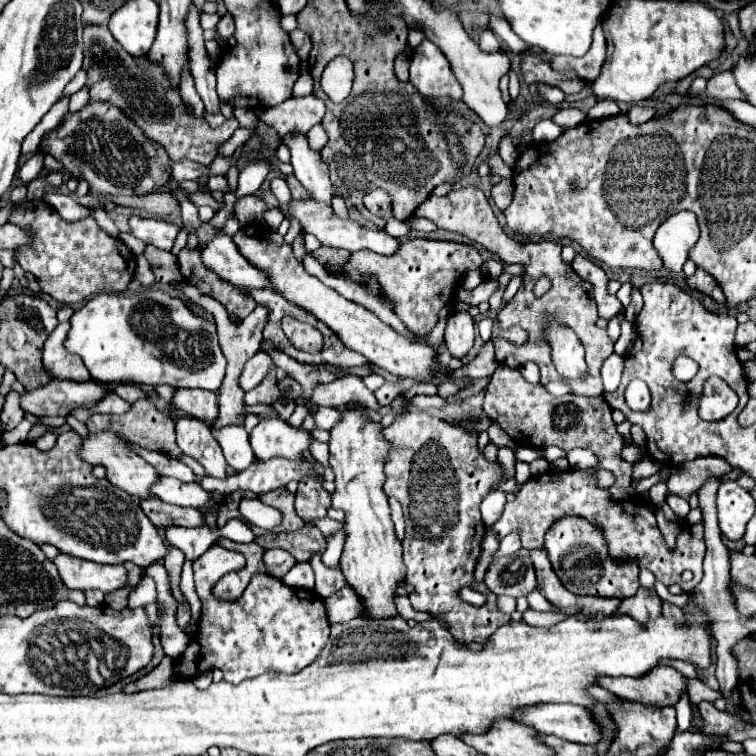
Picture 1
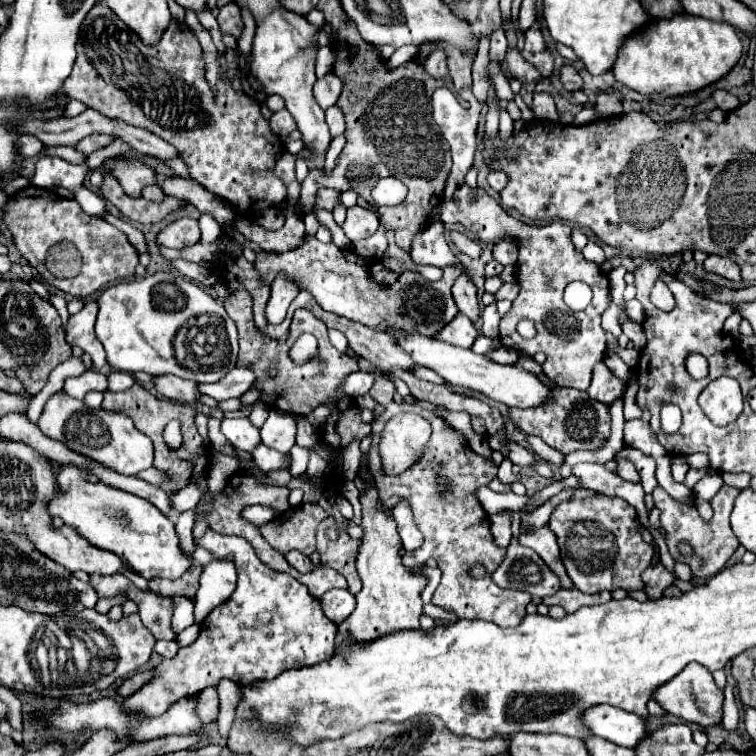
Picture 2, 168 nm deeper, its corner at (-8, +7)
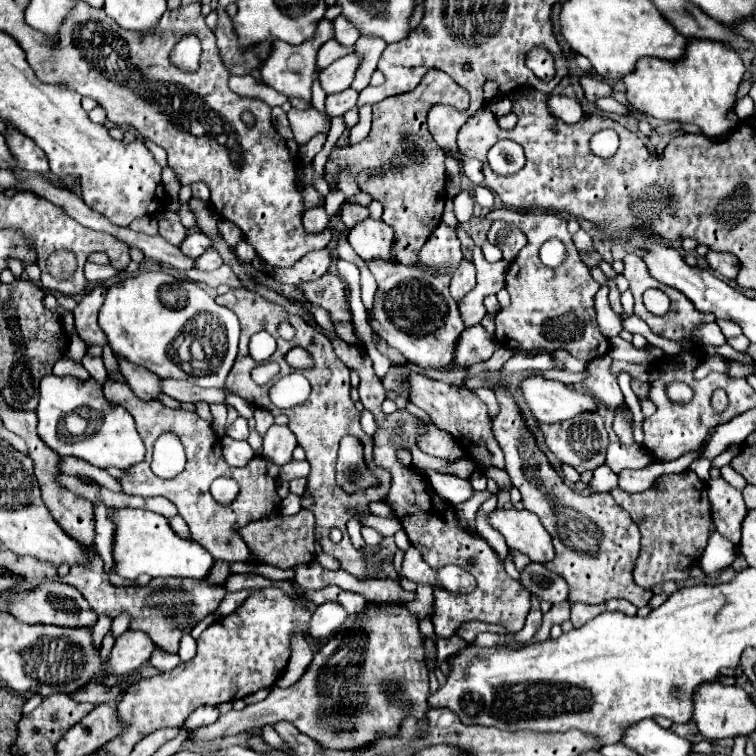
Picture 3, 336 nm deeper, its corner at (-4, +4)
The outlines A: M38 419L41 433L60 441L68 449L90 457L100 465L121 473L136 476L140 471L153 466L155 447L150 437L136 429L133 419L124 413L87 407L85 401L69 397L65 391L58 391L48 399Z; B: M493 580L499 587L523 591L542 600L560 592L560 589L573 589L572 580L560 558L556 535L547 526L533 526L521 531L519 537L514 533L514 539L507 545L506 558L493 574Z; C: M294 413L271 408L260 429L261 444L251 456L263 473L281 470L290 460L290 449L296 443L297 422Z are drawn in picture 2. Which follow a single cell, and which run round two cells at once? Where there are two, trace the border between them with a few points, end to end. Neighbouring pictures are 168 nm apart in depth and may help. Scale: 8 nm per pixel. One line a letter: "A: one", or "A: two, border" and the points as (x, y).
A: one
B: two, border (517, 536), (517, 540), (524, 546), (531, 548), (558, 577), (562, 588)
C: two, border (261, 444), (275, 449), (288, 454)

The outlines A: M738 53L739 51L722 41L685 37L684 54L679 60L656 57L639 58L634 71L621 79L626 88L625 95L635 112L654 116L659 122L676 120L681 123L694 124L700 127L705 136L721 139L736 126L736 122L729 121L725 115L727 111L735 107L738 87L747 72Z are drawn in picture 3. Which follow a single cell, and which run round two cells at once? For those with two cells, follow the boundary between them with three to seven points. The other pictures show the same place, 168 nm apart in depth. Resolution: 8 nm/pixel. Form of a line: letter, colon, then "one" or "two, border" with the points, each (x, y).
A: one

